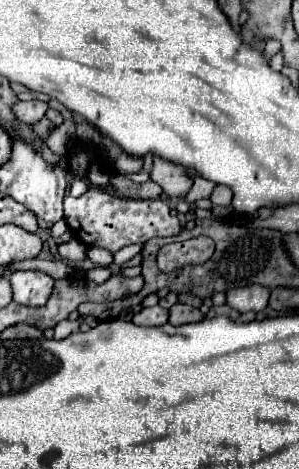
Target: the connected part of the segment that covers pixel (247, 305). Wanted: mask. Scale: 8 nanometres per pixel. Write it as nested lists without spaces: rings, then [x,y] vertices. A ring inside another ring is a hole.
[[[245,285],[227,291],[227,305],[237,309],[239,313],[245,311],[263,311],[267,307],[271,289],[263,285]]]

